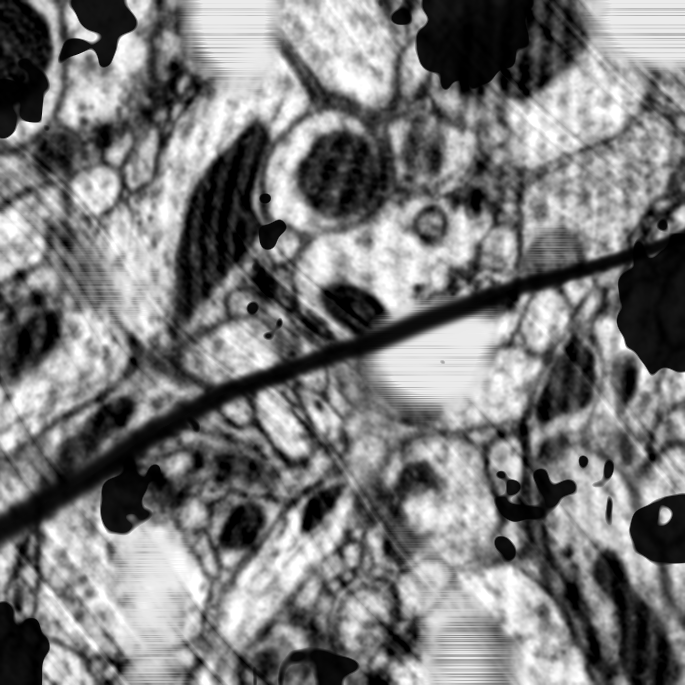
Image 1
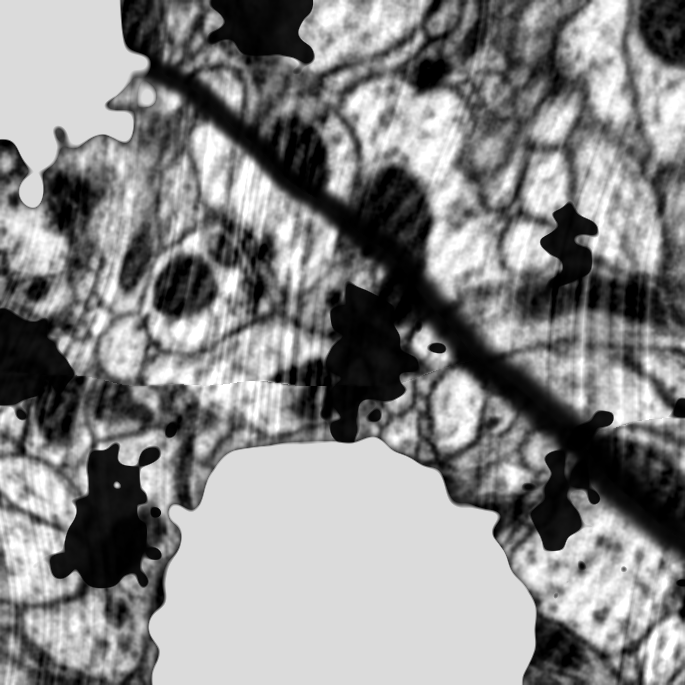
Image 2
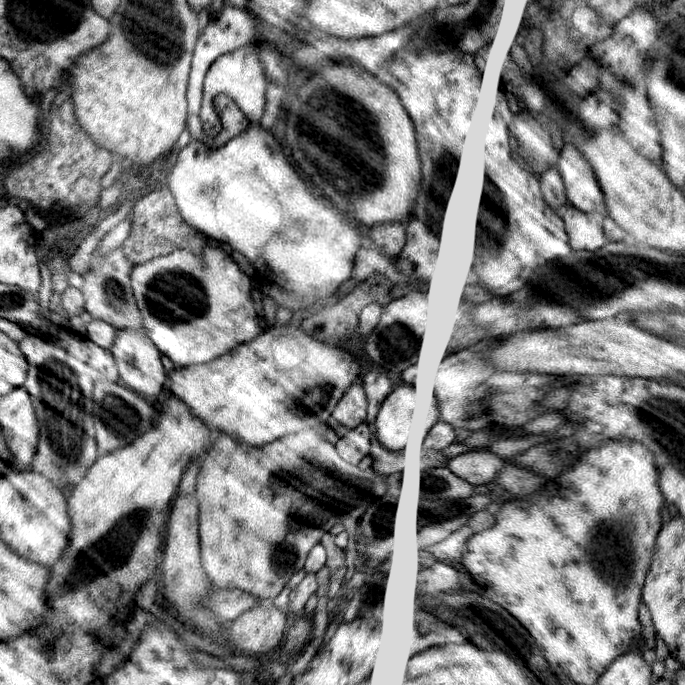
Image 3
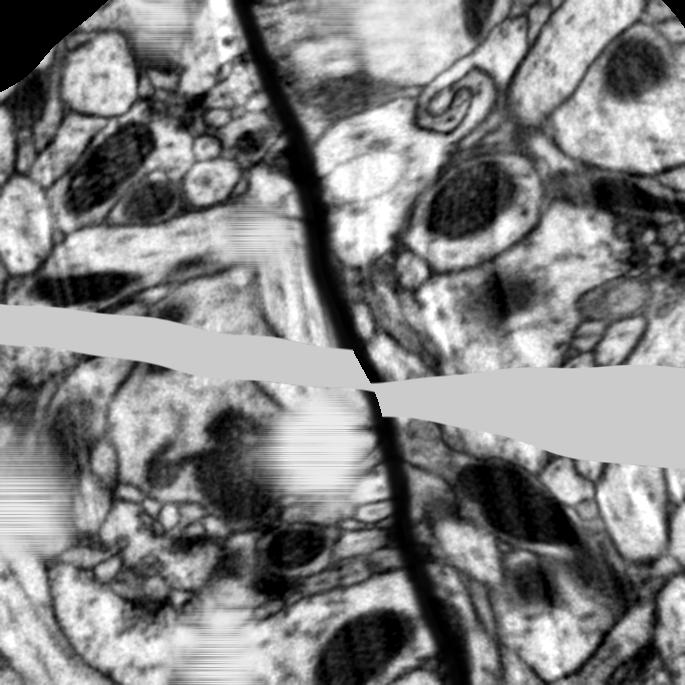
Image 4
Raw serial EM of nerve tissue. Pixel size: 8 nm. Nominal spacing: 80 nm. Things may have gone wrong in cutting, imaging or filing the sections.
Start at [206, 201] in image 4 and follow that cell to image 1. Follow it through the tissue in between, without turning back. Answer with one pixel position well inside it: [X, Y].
[544, 321]

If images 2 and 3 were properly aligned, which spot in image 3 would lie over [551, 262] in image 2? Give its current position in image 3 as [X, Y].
[607, 248]

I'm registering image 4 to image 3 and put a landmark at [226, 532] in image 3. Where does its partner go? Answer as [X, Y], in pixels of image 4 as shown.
[150, 397]

